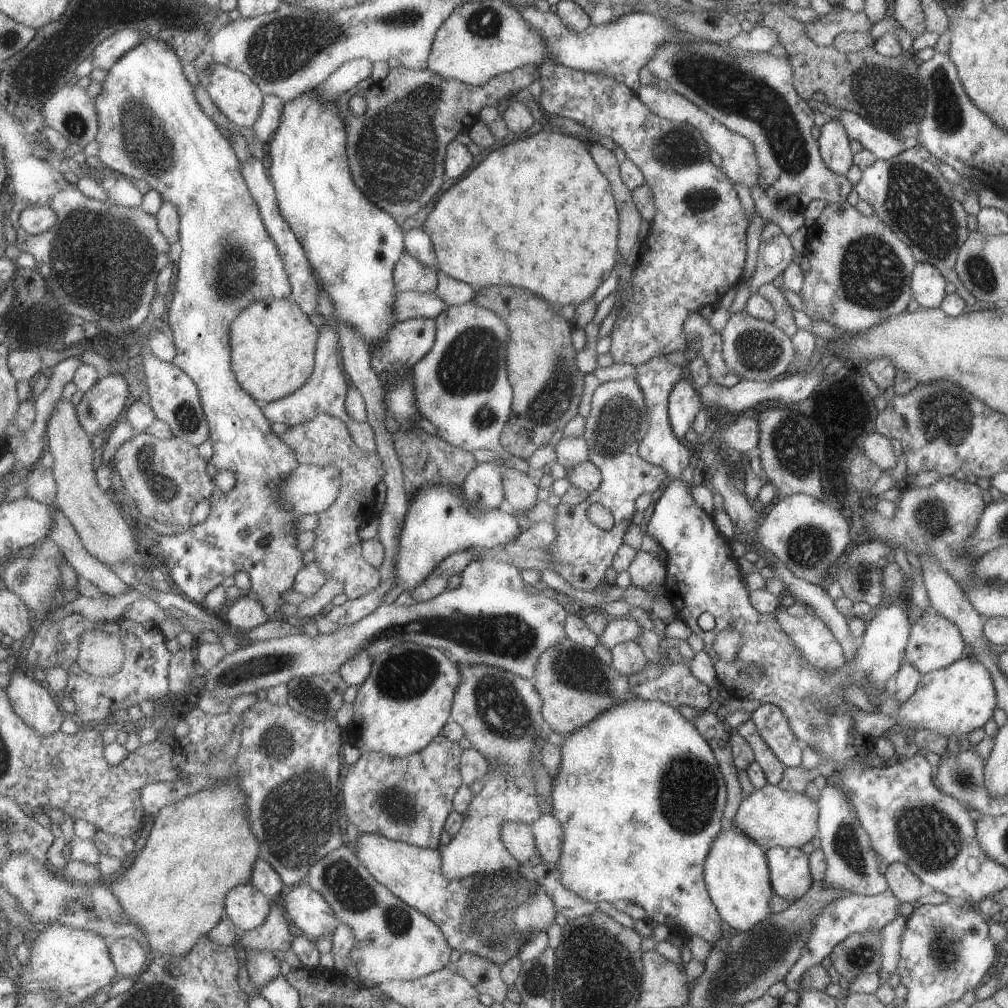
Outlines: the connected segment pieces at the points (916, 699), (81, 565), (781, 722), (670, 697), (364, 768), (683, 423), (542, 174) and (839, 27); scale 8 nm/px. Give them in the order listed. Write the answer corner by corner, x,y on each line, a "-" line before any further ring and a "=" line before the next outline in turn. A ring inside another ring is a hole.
974,656
964,657
953,662
946,668
941,668
922,675
917,689
901,704
894,716
888,714
868,713
856,708
852,712
856,732
870,737
880,737
890,732
896,732
896,724
910,732
930,730
940,736
958,736
969,734
973,730
982,728
994,714
997,707
996,690
990,672
984,664
980,664
=
58,506
56,524
54,524
53,531
50,532
49,539
60,544
62,552
67,556
68,562
77,571
78,576
90,580
102,592
118,597
134,590
116,574
115,570
110,568
109,564
98,560
86,548
74,522
=
770,703
763,704
752,713
751,719
759,736
762,736
762,740
768,744
768,748
784,766
802,765
804,745
794,734
781,708
=
664,637
660,642
660,662
654,664
650,660
646,660
646,666
636,672
636,674
626,675
629,683
633,687
633,693
636,697
645,698
651,701
662,701
679,708
680,706
692,706
697,708
699,711
704,711
712,703
710,698
710,688
706,684
696,679
692,672
690,672
690,660
694,658
694,650
690,647
687,640
683,640
677,637
-
670,648
676,648
682,655
682,662
675,664
670,662
666,657
666,651
=
445,734
425,751
402,758
385,752
365,752
362,760
348,766
344,796
350,820
359,832
382,834
423,849
440,849
442,834
455,811
455,798
464,784
462,774
465,749
=
687,375
682,376
675,383
668,397
670,426
678,440
686,436
688,430
692,428
697,414
703,407
702,399
696,392
691,379
=
544,127
537,134
524,138
524,140
518,139
507,145
502,144
489,156
490,158
486,157
474,172
464,177
460,184
456,184
454,188
450,188
444,194
444,198
436,204
423,226
434,241
440,258
441,270
456,280
467,282
473,288
476,286
479,288
518,286
518,288
526,288
526,290
546,298
552,304
556,304
558,308
566,306
566,304
576,304
579,307
586,300
592,298
594,292
598,292
598,288
602,288
602,284
606,284
606,278
610,276
612,270
618,270
618,252
621,251
618,248
618,240
621,239
621,220
617,198
613,196
613,186
609,177
598,168
597,161
593,159
592,153
589,151
589,143
574,135
553,132
=
842,8
840,12
832,10
818,16
816,22
805,24
807,35
821,47
832,45
834,38
840,33
868,32
872,25
864,11
855,13
846,8

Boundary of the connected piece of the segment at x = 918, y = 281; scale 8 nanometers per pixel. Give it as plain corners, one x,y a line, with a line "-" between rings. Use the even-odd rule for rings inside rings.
917,262
911,276
912,296
924,308
938,308
946,295
946,283
933,264

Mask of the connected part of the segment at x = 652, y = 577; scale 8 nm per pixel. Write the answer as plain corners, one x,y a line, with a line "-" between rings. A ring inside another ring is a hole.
641,549
637,551
629,568
632,586
647,590
648,587
658,587
666,580
667,568
658,560
656,553
648,553

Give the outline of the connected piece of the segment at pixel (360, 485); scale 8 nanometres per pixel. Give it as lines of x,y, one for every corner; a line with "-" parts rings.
331,414
320,415
306,424
289,428
282,436
298,454
302,465
342,468
344,486
338,502
319,514
318,542
316,542
316,561
328,574
330,582
346,586
350,599
359,599
369,595
382,584
382,571
376,568
366,557
364,541
360,530
366,522
377,517
378,484
385,482
389,469
381,453
366,451
357,443
346,420

